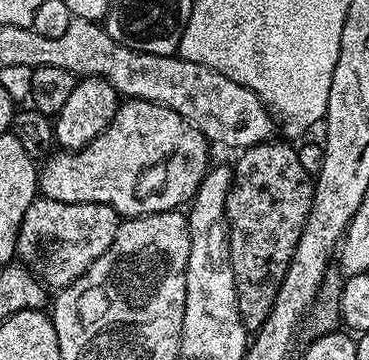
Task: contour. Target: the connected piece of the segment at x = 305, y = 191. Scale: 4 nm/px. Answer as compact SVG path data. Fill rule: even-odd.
M274 143L257 144L239 155L242 157L239 158L238 164L233 165L234 186L230 189L230 197L226 203L226 225L230 228L230 257L236 282L238 309L246 331L250 334L264 326L276 302L276 294L284 282L284 274L288 274L296 242L300 242L300 234L304 230L304 222L308 218L314 197L314 180L304 170L304 166L300 166L297 147L293 143Z

